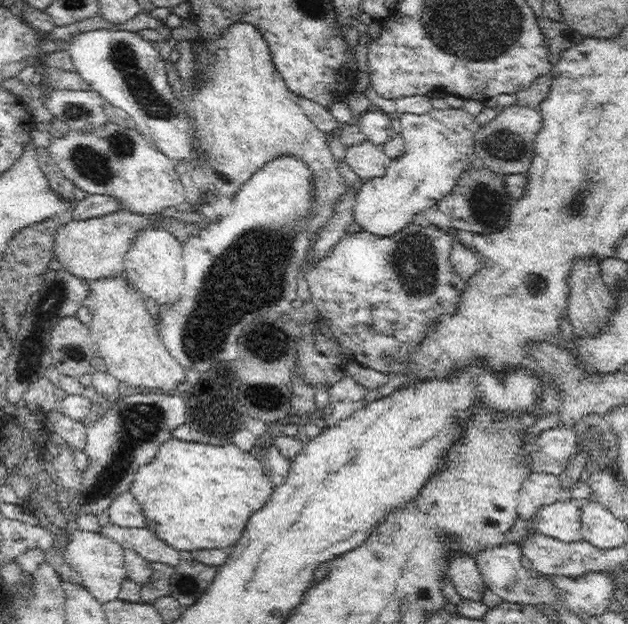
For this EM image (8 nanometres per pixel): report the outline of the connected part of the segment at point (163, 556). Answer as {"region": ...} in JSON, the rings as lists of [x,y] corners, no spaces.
{"region":[[[109,523],[106,528],[100,528],[100,531],[115,539],[126,550],[135,552],[152,564],[161,563],[174,569],[185,556],[159,540],[147,527],[119,528]]]}

